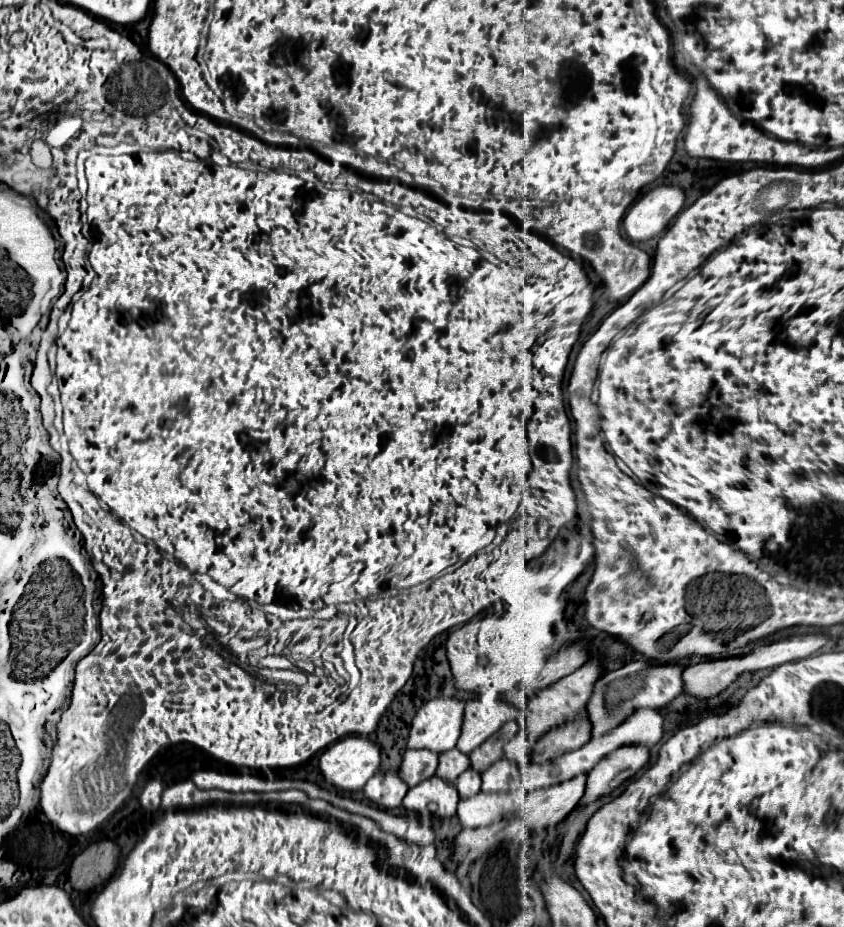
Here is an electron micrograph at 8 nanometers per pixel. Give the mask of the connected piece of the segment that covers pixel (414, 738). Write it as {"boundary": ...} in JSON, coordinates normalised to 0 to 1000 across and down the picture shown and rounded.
{"boundary":[[[520,751],[504,757],[487,781],[485,807],[508,807],[513,811],[527,811],[539,807],[546,781],[549,781],[551,757],[546,753]]]}

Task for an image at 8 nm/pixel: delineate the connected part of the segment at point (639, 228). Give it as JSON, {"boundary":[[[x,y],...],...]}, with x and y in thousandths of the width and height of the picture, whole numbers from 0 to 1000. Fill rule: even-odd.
{"boundary":[[[778,201],[762,209],[738,235],[738,248],[750,261],[764,261],[795,239],[809,224],[812,209],[802,201]]]}

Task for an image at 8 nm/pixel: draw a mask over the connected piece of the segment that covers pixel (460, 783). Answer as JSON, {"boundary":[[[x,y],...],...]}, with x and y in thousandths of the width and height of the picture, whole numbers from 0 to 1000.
{"boundary":[[[553,828],[541,841],[539,841],[539,850],[544,854],[544,859],[560,859],[563,854],[570,852],[570,835],[560,828]]]}

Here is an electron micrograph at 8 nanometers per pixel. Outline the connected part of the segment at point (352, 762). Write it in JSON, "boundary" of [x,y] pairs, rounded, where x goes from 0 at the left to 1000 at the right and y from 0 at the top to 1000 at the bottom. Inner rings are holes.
{"boundary":[[[409,794],[380,813],[378,828],[397,850],[428,852],[449,828],[449,803],[435,794]]]}

